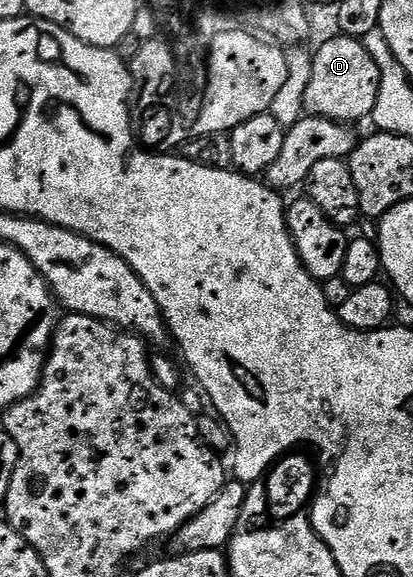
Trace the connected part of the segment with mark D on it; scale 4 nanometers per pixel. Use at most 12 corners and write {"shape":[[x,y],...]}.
{"shape":[[365,41],[313,51],[307,115],[355,124],[380,96]]}

